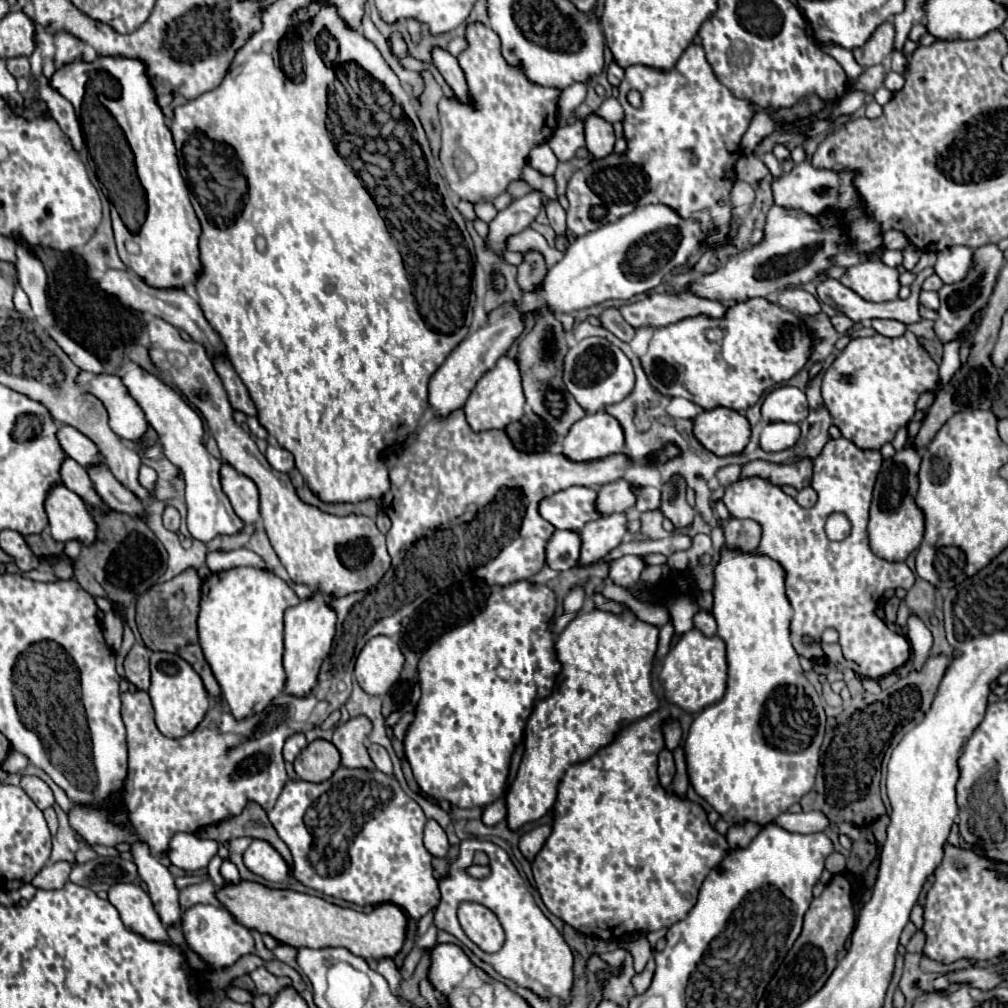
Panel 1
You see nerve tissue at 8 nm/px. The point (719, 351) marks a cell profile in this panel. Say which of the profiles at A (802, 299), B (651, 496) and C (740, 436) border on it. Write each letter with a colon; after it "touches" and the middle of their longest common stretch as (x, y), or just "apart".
A: touches (792, 309)
B: apart
C: touches (726, 408)

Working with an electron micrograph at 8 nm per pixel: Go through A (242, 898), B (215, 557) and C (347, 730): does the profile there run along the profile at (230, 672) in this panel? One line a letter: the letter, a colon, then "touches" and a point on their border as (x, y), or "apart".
A: apart
B: touches (239, 566)
C: apart

